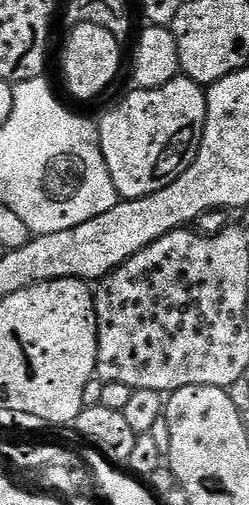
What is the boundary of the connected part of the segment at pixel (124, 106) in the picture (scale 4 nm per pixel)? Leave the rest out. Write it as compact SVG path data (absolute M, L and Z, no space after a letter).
M178 76L162 88L133 89L113 110L98 118L102 156L121 199L131 200L162 192L198 156L202 144L208 95L194 80Z

